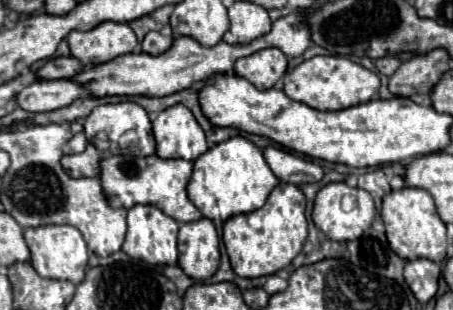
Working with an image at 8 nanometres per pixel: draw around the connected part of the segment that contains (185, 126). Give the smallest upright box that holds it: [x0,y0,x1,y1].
[153,104,209,161]

